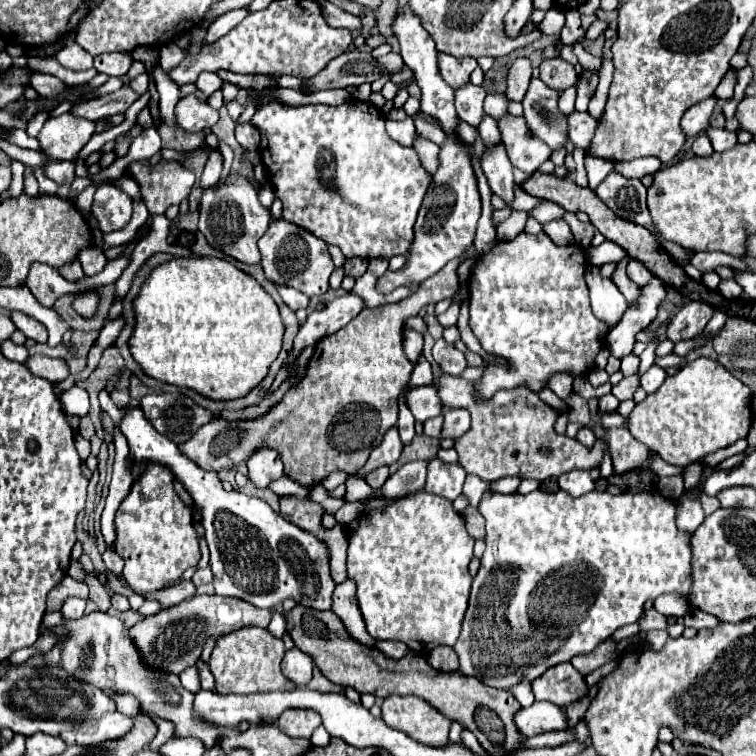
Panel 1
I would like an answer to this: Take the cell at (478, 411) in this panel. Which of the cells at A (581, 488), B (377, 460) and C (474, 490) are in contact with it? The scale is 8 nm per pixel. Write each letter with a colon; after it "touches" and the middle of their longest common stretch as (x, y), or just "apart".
A: touches (574, 469)
B: apart
C: touches (479, 477)

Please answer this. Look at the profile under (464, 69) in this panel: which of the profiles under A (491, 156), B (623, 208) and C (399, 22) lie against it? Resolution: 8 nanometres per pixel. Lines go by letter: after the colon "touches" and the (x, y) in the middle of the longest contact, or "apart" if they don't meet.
A: apart
B: apart
C: touches (440, 73)

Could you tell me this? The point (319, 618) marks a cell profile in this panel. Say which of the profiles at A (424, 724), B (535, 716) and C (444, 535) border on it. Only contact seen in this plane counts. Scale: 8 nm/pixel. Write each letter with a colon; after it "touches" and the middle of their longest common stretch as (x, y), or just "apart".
A: touches (422, 700)
B: touches (515, 724)
C: touches (418, 654)

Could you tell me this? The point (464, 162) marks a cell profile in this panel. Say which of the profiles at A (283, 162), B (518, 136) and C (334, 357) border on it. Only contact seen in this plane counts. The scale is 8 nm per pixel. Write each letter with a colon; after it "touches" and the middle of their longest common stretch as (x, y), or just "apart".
A: touches (417, 215)
B: apart
C: touches (447, 264)

